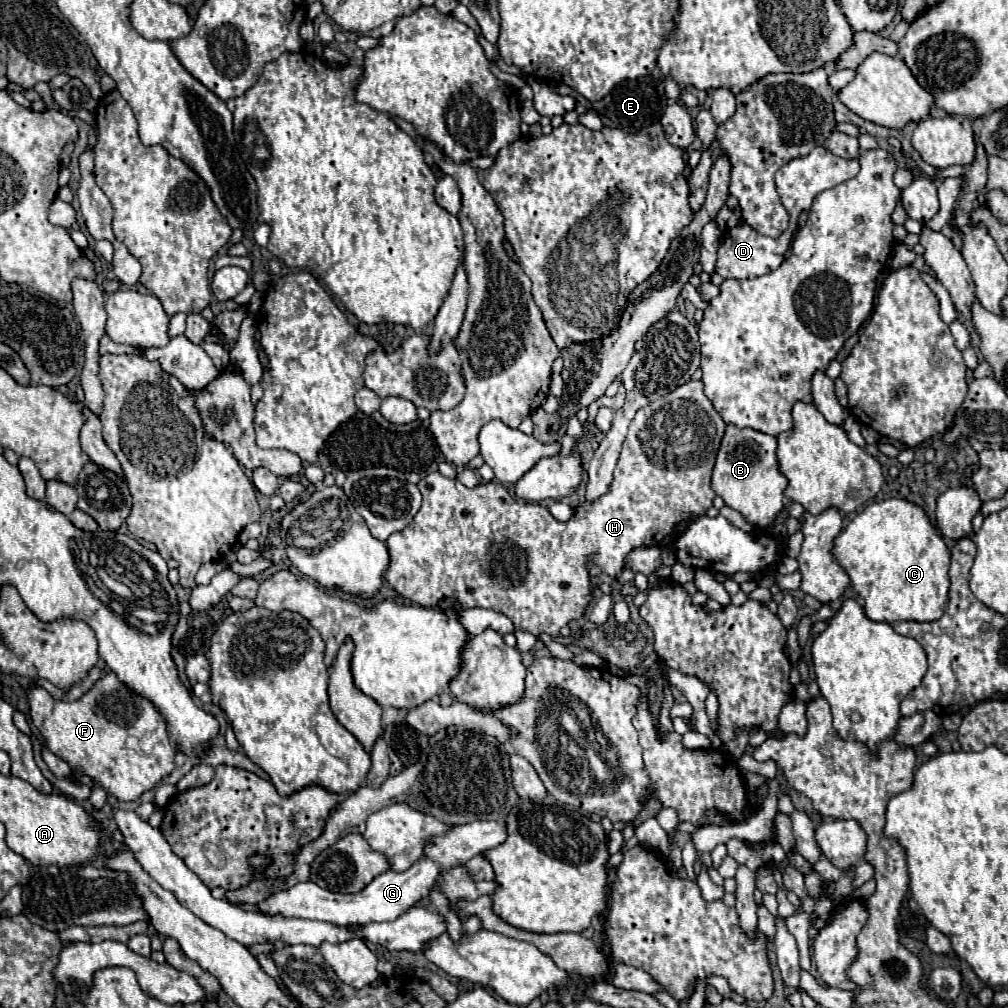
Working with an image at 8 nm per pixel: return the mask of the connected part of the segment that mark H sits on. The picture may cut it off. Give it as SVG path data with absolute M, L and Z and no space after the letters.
M687 381L685 385L677 387L675 391L667 393L667 397L659 397L657 401L649 403L647 407L639 409L633 423L629 425L629 433L627 433L627 439L623 441L623 449L621 449L621 455L619 455L619 461L617 461L617 469L613 473L613 485L611 485L611 491L607 495L603 495L597 503L583 503L581 507L575 509L575 515L567 521L567 523L559 523L553 519L553 515L549 513L547 507L539 505L539 503L529 503L529 501L523 501L523 499L517 499L513 497L499 481L489 481L489 483L481 483L477 485L475 489L467 489L459 479L447 479L443 477L441 473L431 473L427 475L425 479L419 481L419 491L423 495L423 505L419 509L419 513L415 515L415 519L411 521L411 525L407 525L403 531L399 533L393 533L389 539L387 539L387 549L389 549L389 571L385 571L385 579L389 581L389 585L403 597L411 599L413 603L417 605L423 605L423 607L437 607L437 603L443 599L443 597L455 597L459 599L461 607L463 609L471 609L471 607L485 607L485 609L493 609L493 611L499 611L503 615L507 615L515 627L523 629L523 631L529 631L533 635L539 635L541 631L543 633L549 633L551 637L559 637L561 635L561 629L571 621L571 619L577 619L583 615L589 599L591 599L591 585L589 585L589 573L587 573L587 567L585 567L585 561L589 559L591 563L599 565L599 569L605 572L609 576L616 578L619 573L623 571L623 561L627 557L627 553L635 547L651 547L651 539L653 539L653 545L657 545L663 537L667 537L673 527L681 521L691 521L695 517L703 517L707 513L709 507L713 507L713 489L711 489L711 469L715 465L715 457L717 457L717 451L719 451L719 443L723 439L723 433L725 433L725 423L723 419L719 417L719 413L713 409L711 401L705 397L703 393L703 383L701 381Z

